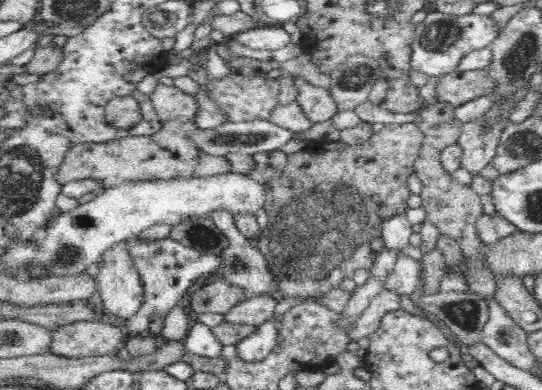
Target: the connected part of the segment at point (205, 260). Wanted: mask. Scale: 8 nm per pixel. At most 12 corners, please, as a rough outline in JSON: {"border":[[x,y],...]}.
{"border":[[170,238],[130,242],[145,300],[125,319],[129,335],[182,302],[219,255]]}

